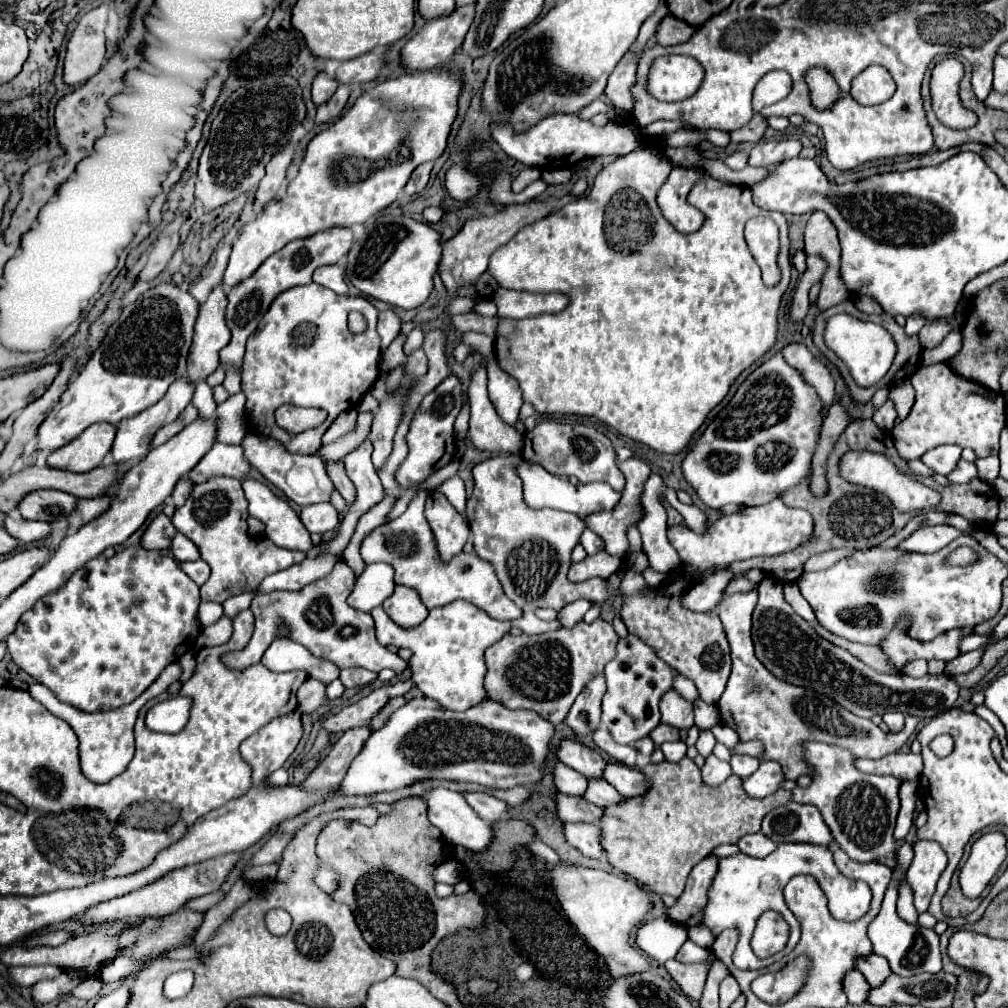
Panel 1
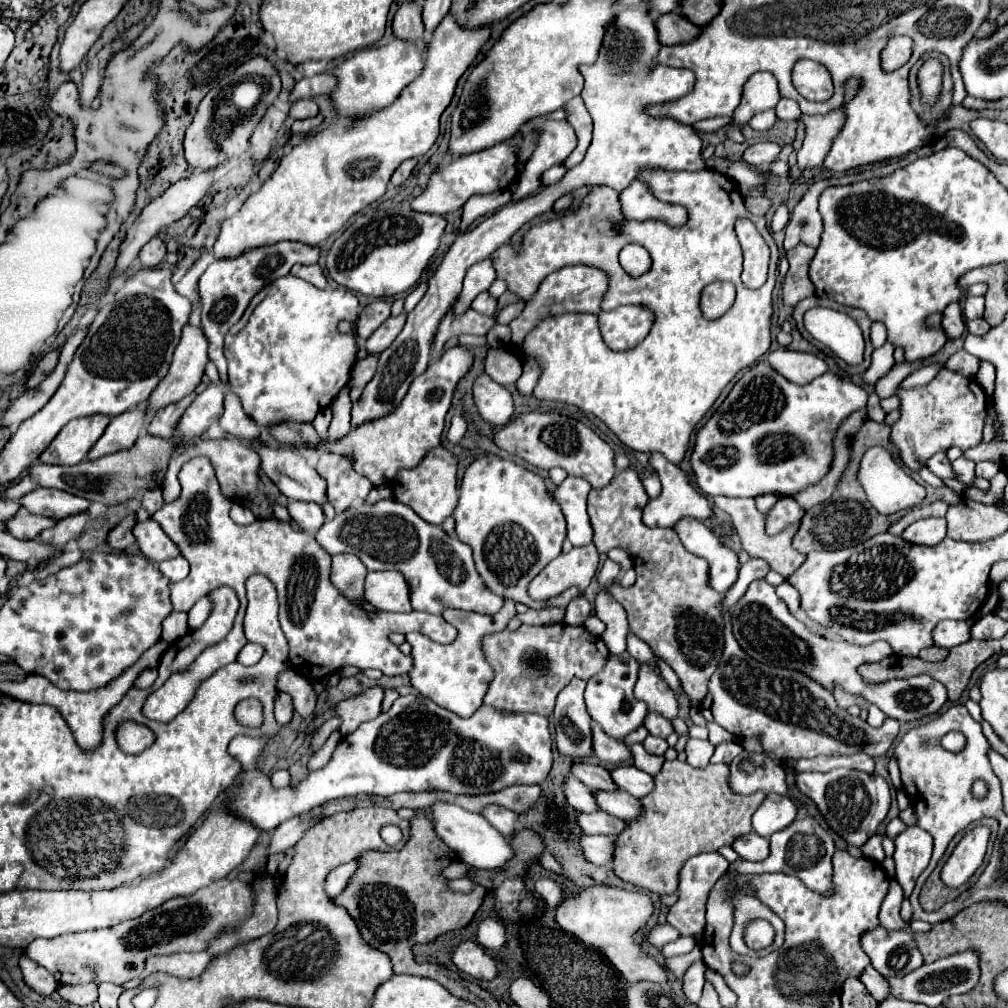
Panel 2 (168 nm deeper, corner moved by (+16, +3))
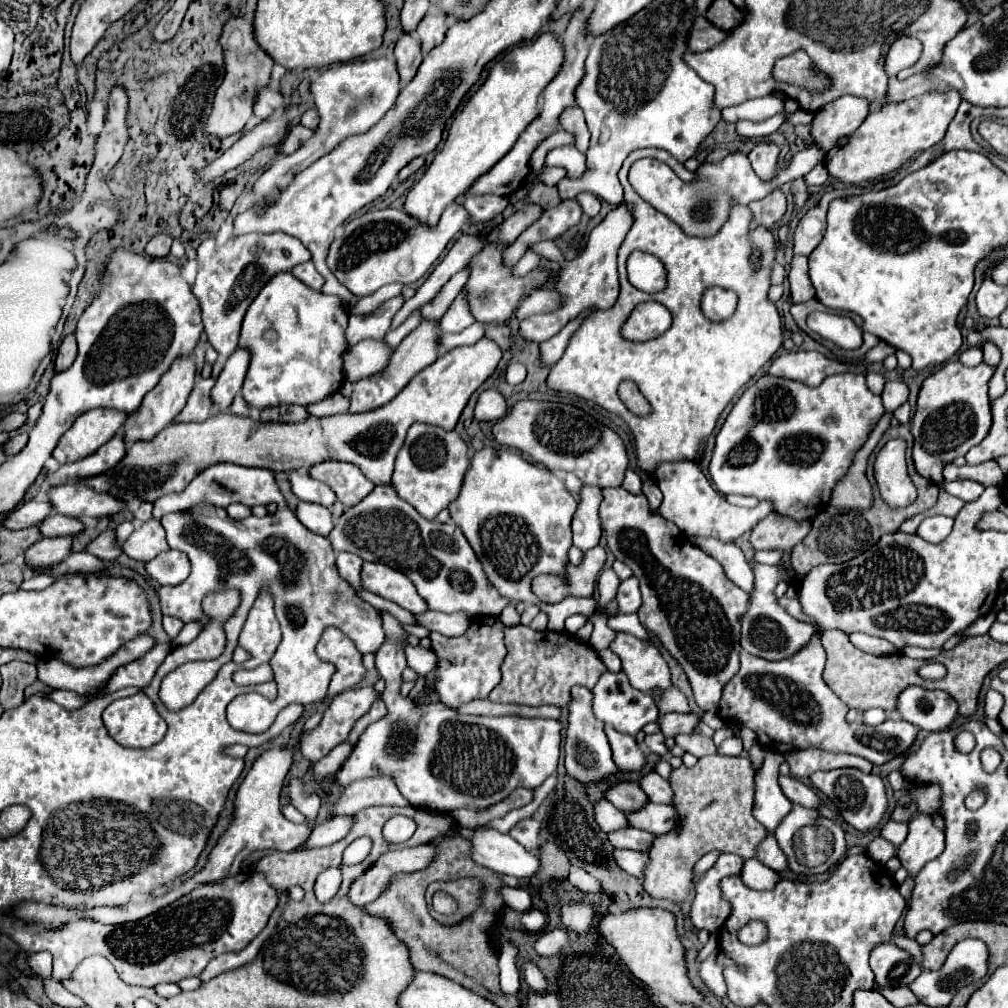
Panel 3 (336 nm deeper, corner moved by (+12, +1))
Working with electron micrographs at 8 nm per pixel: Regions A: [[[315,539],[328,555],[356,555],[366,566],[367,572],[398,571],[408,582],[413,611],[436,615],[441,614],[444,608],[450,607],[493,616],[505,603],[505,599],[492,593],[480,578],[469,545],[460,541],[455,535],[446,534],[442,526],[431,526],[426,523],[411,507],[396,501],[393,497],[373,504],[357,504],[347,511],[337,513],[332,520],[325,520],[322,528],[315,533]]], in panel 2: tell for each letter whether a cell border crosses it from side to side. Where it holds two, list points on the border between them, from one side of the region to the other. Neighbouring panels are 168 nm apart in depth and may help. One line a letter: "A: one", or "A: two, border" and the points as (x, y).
A: one

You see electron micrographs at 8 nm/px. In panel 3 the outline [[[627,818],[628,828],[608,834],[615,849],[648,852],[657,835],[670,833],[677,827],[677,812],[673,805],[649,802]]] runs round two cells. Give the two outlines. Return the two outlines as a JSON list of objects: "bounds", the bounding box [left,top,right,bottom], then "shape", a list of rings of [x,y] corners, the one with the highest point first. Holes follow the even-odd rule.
[{"bounds":[627,803,677,835],"shape":[[[647,803],[639,812],[627,816],[629,826],[655,835],[670,833],[677,827],[677,812],[673,805]]]},{"bounds":[609,827,655,852],"shape":[[[636,827],[619,830],[619,832],[609,833],[609,841],[615,849],[628,849],[633,851],[648,852],[652,842],[655,840],[655,833],[643,831]]]}]

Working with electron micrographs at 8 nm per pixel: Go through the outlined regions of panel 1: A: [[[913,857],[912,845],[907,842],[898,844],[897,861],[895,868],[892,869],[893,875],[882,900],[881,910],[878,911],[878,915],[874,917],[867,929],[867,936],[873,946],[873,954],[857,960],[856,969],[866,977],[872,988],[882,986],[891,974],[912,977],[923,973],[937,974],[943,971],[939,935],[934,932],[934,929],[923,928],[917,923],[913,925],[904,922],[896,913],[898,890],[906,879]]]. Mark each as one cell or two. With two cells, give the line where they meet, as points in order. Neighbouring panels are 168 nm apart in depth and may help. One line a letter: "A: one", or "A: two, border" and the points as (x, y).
A: two, border (873, 953), (882, 956), (888, 962), (893, 973)

